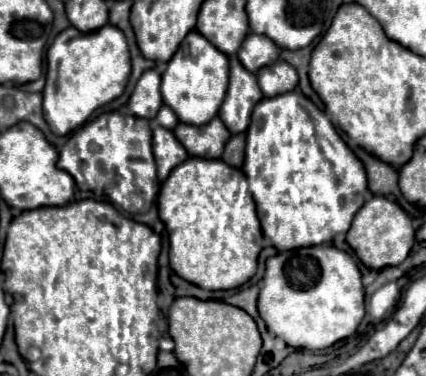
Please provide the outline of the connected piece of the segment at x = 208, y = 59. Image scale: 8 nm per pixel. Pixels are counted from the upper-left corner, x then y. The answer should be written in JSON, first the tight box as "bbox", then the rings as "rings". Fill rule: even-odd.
{"bbox":[161,31,227,123],"rings":[[[191,31],[161,75],[161,95],[163,103],[175,111],[179,121],[185,119],[185,123],[205,123],[205,119],[213,119],[213,115],[217,115],[217,107],[225,97],[227,83],[227,55],[221,55],[221,51],[217,51],[217,47],[213,47],[199,31]]]}

